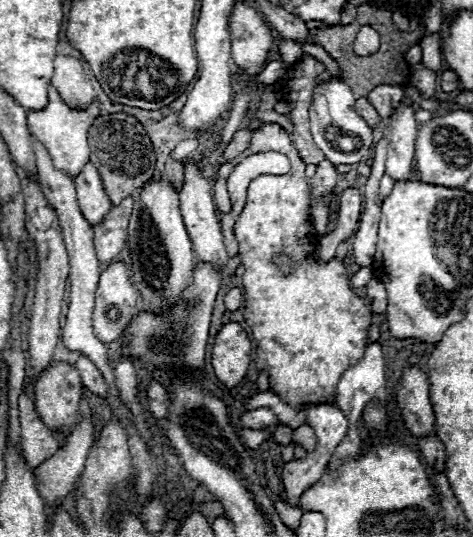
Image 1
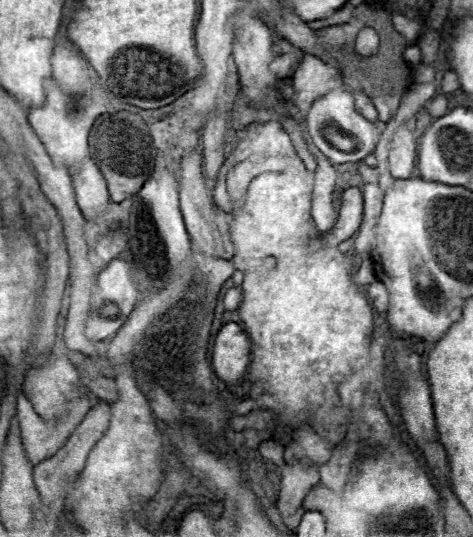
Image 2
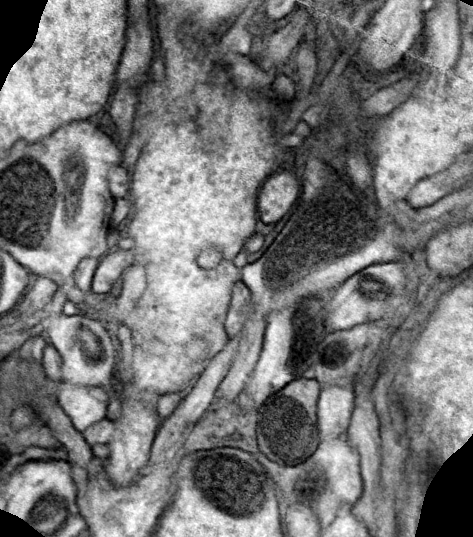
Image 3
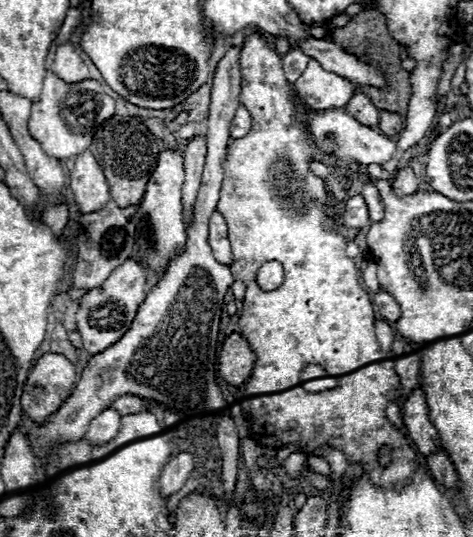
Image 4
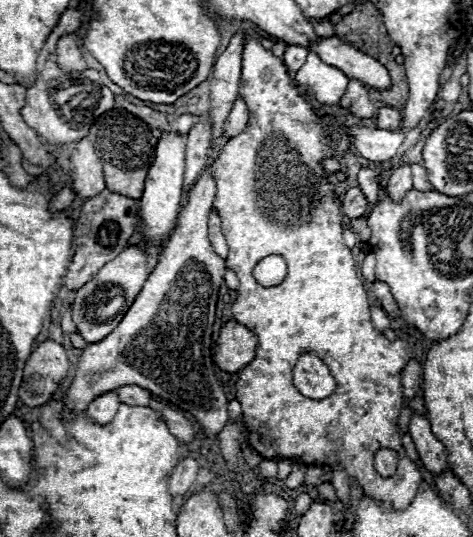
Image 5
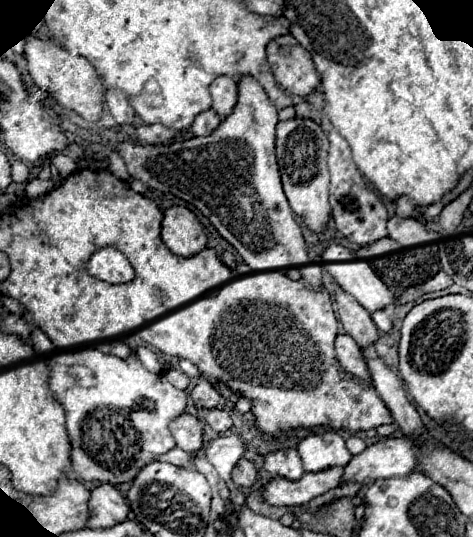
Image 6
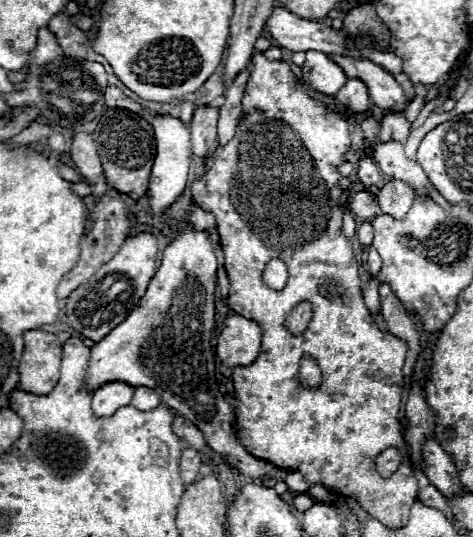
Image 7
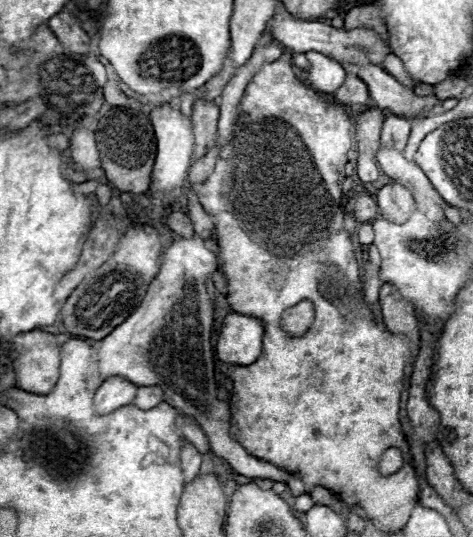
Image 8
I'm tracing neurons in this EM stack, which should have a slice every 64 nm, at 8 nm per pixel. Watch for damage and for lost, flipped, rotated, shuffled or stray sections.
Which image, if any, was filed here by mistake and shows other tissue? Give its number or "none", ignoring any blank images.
none

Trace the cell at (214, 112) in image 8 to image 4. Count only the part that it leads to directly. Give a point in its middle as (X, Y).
(194, 155)

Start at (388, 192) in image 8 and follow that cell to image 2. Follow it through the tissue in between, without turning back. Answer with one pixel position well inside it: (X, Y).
(403, 153)

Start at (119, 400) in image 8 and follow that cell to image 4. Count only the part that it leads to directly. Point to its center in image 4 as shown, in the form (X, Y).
(104, 428)

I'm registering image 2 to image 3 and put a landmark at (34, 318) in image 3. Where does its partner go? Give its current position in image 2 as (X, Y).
(398, 137)

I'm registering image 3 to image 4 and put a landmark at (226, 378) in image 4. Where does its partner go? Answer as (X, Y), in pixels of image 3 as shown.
(292, 186)

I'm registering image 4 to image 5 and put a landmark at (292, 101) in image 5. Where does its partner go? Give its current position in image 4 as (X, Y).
(294, 106)

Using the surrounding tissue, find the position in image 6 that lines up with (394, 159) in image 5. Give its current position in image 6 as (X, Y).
(213, 451)

